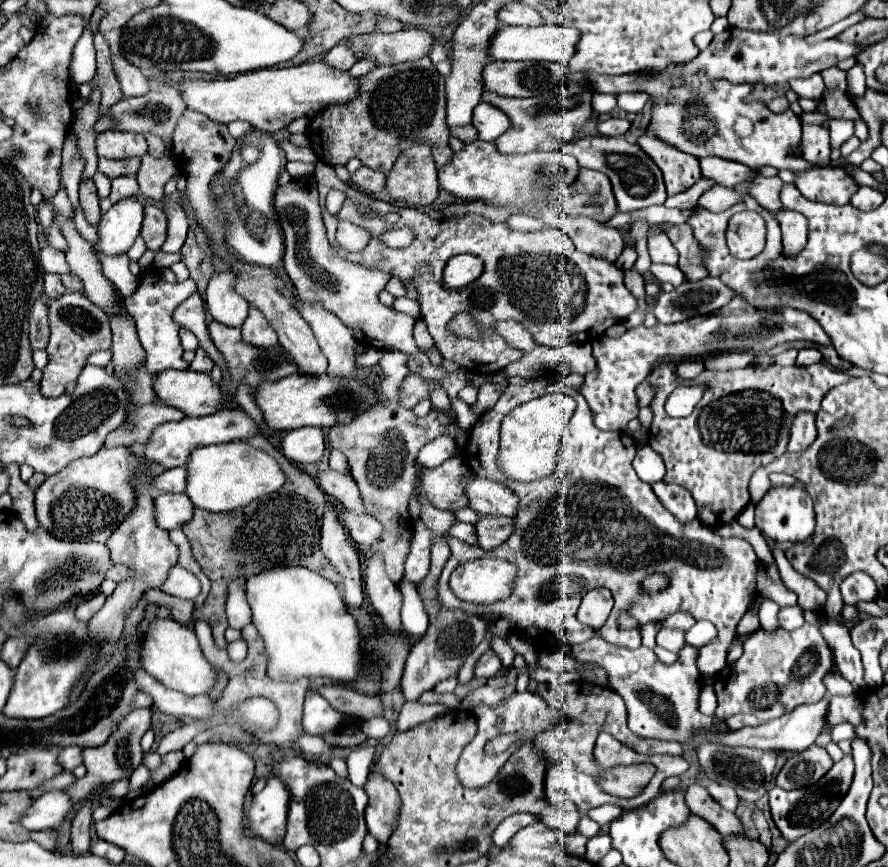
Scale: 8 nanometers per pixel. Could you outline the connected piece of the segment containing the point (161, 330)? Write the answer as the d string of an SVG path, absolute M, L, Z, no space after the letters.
M151 270L141 278L141 284L135 290L135 294L125 298L127 312L135 320L137 334L146 353L144 366L151 374L161 374L167 368L189 368L189 364L183 360L179 326L173 320L173 312L195 290L197 286L193 280L185 280L181 284L169 284Z

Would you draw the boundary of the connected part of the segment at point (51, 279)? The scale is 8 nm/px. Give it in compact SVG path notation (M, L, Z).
M45 274L45 294L51 300L55 300L61 294L65 294L65 286L61 284L61 280L59 280L57 274Z

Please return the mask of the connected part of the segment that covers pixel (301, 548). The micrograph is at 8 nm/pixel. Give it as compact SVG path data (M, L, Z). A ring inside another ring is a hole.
M261 434L247 440L255 448L271 454L283 472L287 474L287 482L281 490L275 494L267 494L241 510L233 510L227 514L213 514L205 512L201 508L195 510L195 516L191 522L183 524L183 532L187 534L193 556L207 574L207 578L213 582L211 592L201 608L193 610L193 622L205 620L213 628L215 644L221 648L227 648L227 640L223 636L227 624L225 616L225 602L227 602L227 586L231 580L247 580L263 570L269 570L271 566L303 566L309 568L331 582L339 584L341 576L337 576L337 570L329 564L329 560L323 556L319 548L321 540L321 516L327 508L325 494L319 488L317 480L299 470L291 460L287 460L267 438Z

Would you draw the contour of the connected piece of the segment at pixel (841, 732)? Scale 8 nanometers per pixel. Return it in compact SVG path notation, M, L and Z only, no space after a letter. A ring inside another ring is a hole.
M837 724L837 726L833 728L831 736L833 736L833 742L839 742L839 740L843 740L843 738L853 740L853 738L855 738L855 726L853 726L853 724Z

